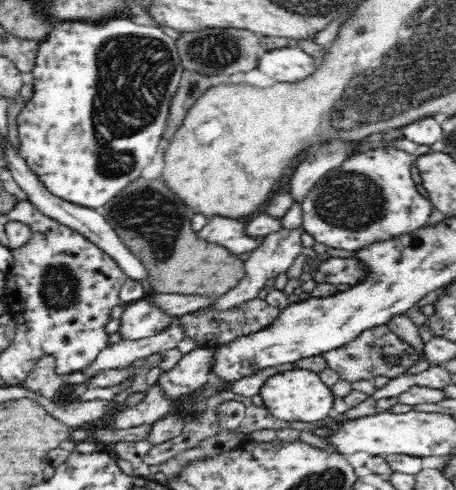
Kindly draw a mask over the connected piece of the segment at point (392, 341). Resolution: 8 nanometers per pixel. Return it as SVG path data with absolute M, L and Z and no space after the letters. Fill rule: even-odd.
M387 325L374 326L359 334L352 342L341 347L322 352L322 358L327 367L334 370L342 380L358 382L358 380L371 380L376 376L387 376L390 379L401 375L408 366L412 366L418 359L422 358L416 348L409 342L400 340ZM390 358L395 363L390 363Z

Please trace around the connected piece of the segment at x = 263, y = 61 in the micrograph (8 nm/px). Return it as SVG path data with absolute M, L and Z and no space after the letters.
M294 46L267 51L257 60L258 70L276 83L302 80L316 67L312 56Z

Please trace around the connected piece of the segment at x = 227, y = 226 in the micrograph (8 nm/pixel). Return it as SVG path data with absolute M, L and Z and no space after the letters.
M214 216L214 220L198 232L198 238L223 247L228 253L238 257L242 253L256 250L263 239L246 236L243 231L245 226L246 224L240 220L228 220L221 216Z

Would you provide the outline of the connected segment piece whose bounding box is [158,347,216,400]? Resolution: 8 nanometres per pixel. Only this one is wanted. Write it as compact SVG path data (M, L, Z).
M196 347L184 353L172 370L164 371L158 383L164 387L166 397L172 400L208 381L214 364L216 364L216 347Z

